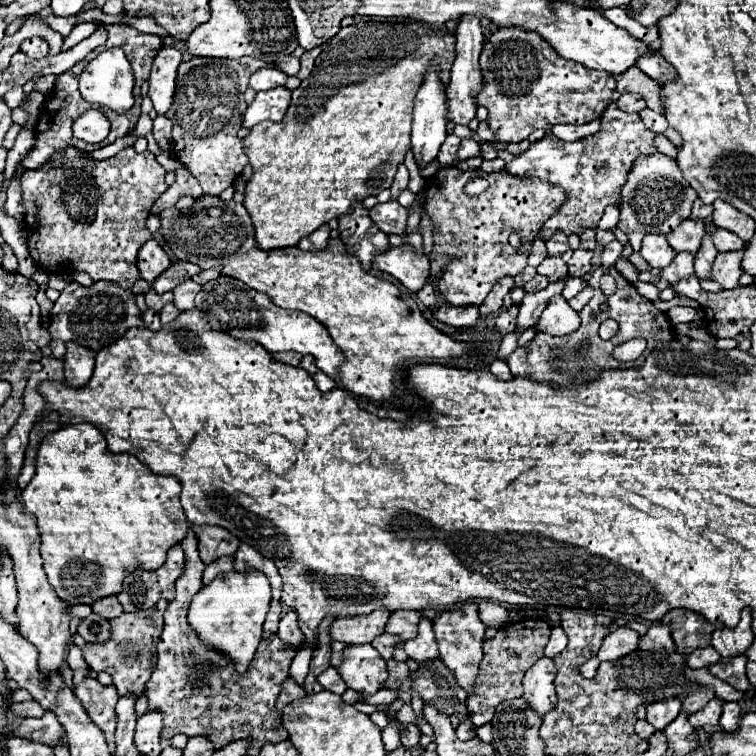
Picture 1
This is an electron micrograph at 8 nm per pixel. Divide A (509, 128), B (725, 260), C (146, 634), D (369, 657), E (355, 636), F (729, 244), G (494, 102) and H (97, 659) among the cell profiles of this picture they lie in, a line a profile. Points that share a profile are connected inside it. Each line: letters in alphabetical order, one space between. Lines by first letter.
A G
B
C H
D
E
F

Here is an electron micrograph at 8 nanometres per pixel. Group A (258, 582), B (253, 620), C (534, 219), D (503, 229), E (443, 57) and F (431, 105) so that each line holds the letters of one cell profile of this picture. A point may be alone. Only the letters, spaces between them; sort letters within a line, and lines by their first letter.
A B
C D
E
F

